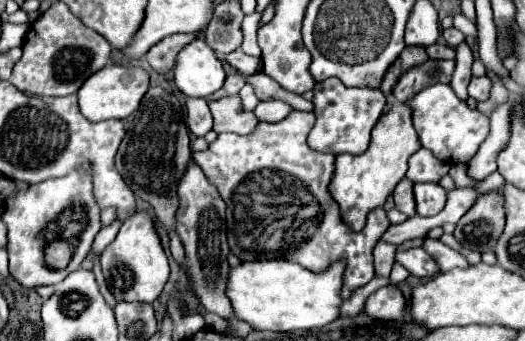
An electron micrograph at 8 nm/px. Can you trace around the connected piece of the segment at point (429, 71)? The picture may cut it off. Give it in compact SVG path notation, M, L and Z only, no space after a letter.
M429 59L423 65L409 69L393 89L397 101L409 101L421 89L431 87L435 83L449 83L455 69L455 61L435 61Z

